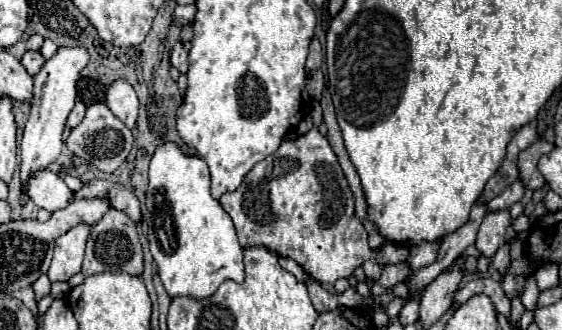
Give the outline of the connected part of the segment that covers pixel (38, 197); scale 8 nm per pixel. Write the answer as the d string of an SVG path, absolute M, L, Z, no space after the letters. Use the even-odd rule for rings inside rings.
M45 168L45 170L37 170L37 174L31 174L27 178L25 194L29 196L29 200L35 202L35 206L55 212L69 204L73 192L57 174Z

